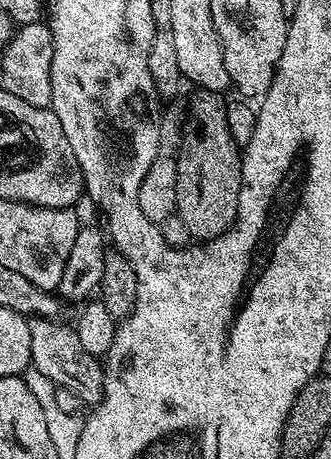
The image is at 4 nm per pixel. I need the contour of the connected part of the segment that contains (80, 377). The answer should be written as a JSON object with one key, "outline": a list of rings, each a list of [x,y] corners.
{"outline":[[[36,317],[30,322],[31,366],[55,383],[57,388],[69,391],[87,405],[95,405],[104,395],[104,364],[99,358],[86,353],[82,341],[78,341],[75,326],[59,323],[56,317]]]}

